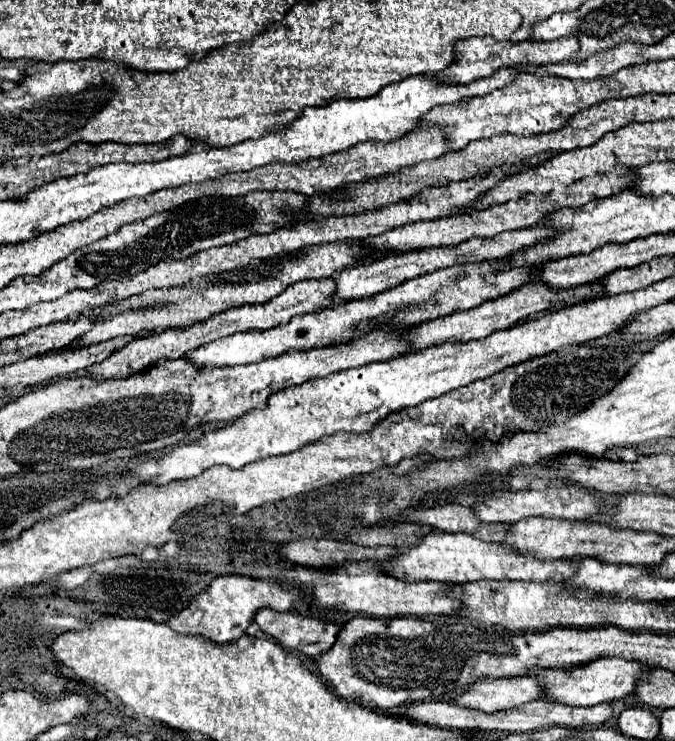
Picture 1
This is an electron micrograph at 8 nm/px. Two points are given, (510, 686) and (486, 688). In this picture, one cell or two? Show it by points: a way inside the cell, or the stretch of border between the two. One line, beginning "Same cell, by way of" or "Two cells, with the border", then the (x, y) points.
Same cell, by way of (498, 687)

